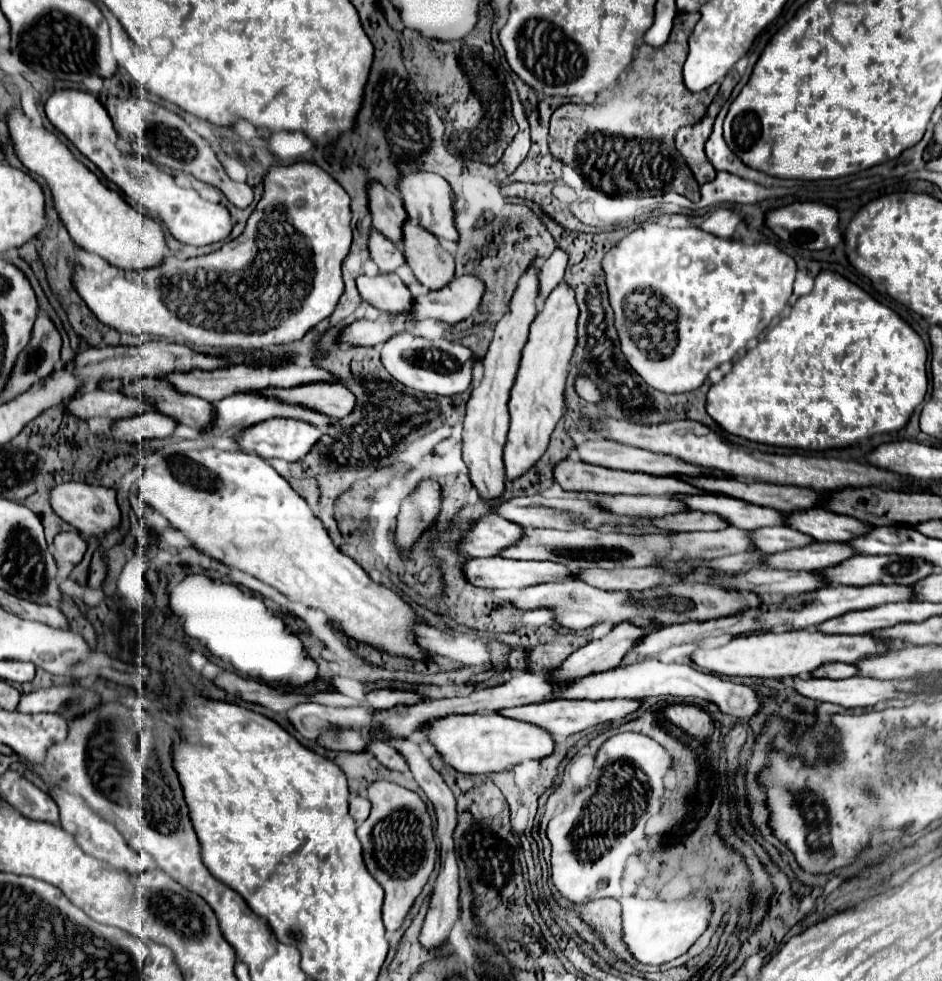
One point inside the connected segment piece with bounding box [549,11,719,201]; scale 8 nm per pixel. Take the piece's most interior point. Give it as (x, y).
(617, 145)

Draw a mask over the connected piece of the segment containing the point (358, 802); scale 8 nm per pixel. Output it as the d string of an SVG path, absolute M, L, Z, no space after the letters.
M357 795L357 797L349 799L349 813L357 825L361 825L361 821L365 821L365 817L369 817L369 811L371 811L371 805L369 805L367 797Z

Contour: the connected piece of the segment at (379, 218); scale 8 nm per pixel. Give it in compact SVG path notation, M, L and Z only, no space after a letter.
M369 181L369 209L373 227L389 241L401 245L401 225L407 217L401 195L385 189L379 181Z

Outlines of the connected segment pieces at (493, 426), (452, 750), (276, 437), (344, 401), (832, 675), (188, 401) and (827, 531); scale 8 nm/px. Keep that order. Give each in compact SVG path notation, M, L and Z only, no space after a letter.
M531 261L527 271L521 275L517 289L511 297L509 311L495 327L495 337L489 345L489 351L483 359L485 375L481 383L471 391L471 399L467 401L467 417L463 429L463 453L471 453L471 483L486 504L500 498L505 491L505 467L503 467L503 445L509 431L509 391L513 387L521 351L525 347L529 325L537 315L537 297L539 297L539 263Z
M475 713L475 715L443 717L439 721L433 721L423 733L427 737L431 737L431 741L435 743L435 747L437 747L439 755L443 757L443 761L449 763L453 769L457 769L461 773L499 773L499 771L503 771L511 765L517 765L525 759L545 759L555 749L555 739L549 731L545 731L537 725L531 725L531 723L507 719L499 713Z
M271 417L269 421L261 421L261 425L253 425L253 429L245 429L241 435L235 437L235 443L245 453L257 453L263 459L283 459L283 461L301 461L305 453L321 439L321 431L301 419L283 419Z
M317 381L309 385L299 385L293 389L277 389L269 387L267 391L257 391L263 397L277 397L287 405L305 405L307 409L317 409L317 413L325 413L327 417L341 419L349 415L355 407L353 393L341 383Z
M829 663L829 665L821 665L819 669L813 671L815 677L829 677L829 679L847 679L847 677L855 677L857 667L855 665L847 665L847 663Z
M139 379L125 385L121 391L129 393L131 397L145 397L155 411L169 415L177 423L189 425L193 429L203 431L213 419L213 407L209 401L193 397L189 393L173 391L173 387L161 379Z
M827 509L795 511L787 515L787 525L799 529L817 541L851 541L873 529L871 523L853 519L849 515L839 515Z

